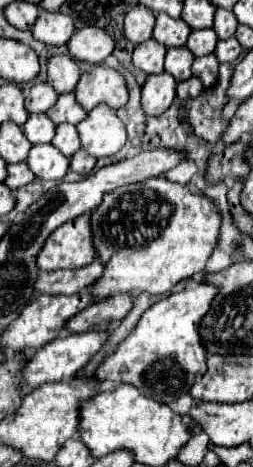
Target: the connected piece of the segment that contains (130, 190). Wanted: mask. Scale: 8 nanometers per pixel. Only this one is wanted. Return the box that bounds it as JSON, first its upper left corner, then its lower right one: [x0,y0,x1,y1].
[90,177,220,303]

